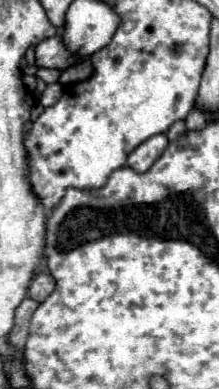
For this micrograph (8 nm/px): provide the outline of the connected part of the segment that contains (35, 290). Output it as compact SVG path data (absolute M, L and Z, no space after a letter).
M38 273L32 283L30 283L30 289L28 289L28 297L34 299L34 301L44 301L54 289L54 279L50 273Z

